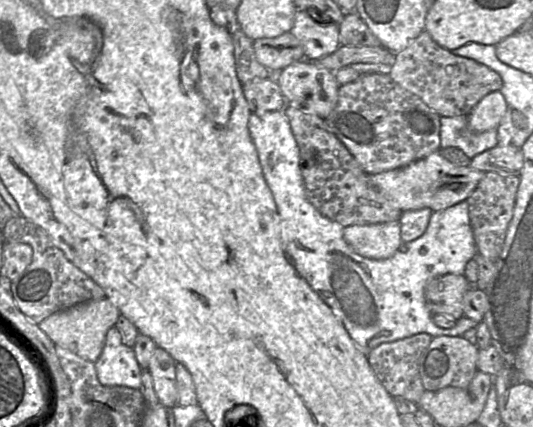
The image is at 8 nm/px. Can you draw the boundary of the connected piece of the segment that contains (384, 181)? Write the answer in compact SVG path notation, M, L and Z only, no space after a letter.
M435 151L407 166L369 174L369 178L370 183L392 200L402 212L422 208L429 208L434 212L466 201L484 175L484 171L470 166L457 166L445 159L439 151Z

